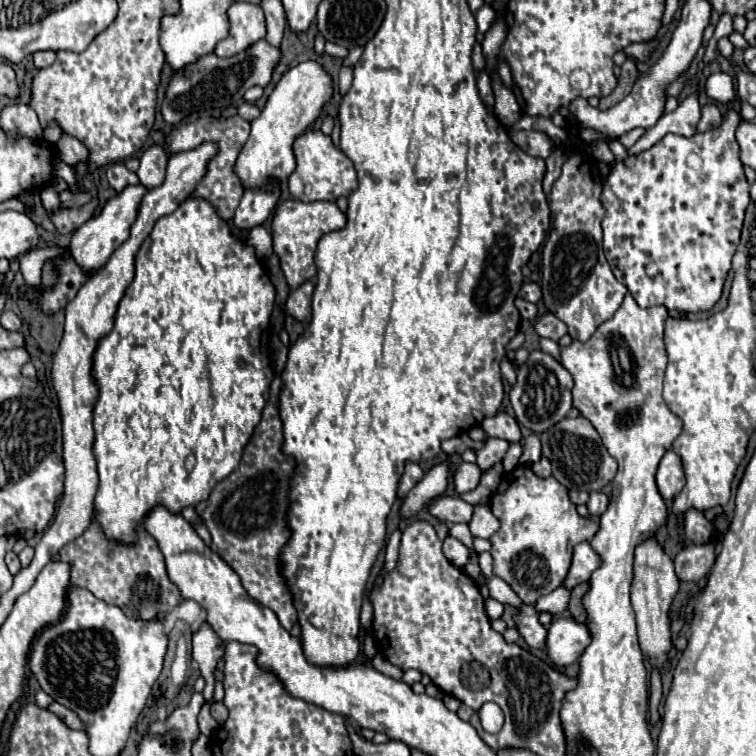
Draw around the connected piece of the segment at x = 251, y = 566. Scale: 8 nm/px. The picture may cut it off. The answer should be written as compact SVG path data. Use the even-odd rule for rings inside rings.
M280 374L274 376L270 384L270 400L262 410L262 420L256 426L248 446L244 448L238 468L216 484L210 498L196 504L194 510L208 528L212 536L210 548L220 554L230 568L242 578L246 592L268 606L280 620L280 624L290 630L298 622L298 614L292 602L292 592L280 574L280 554L292 536L288 526L290 514L290 482L296 474L296 460L282 452L284 432L278 412L278 396L282 390Z

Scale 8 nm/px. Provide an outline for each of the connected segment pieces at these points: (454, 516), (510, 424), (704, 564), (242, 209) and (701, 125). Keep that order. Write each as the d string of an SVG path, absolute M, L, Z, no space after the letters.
M440 496L438 500L434 500L434 504L430 506L430 514L434 514L438 520L444 522L470 522L474 508L472 504L460 500L458 496Z
M498 412L492 418L484 418L482 428L488 436L496 436L496 438L504 438L508 442L520 442L520 428L518 422L508 416L506 412Z
M688 544L674 558L676 574L680 580L698 582L710 572L714 560L716 560L716 546L714 544L700 544L700 546Z
M244 190L244 196L234 216L234 226L240 230L250 230L258 224L264 224L270 212L276 208L278 198L278 190L272 190L272 194L264 194L264 190Z
M708 104L702 108L702 118L698 122L698 132L708 132L716 126L720 126L722 122L722 114L718 112L718 106L716 104Z

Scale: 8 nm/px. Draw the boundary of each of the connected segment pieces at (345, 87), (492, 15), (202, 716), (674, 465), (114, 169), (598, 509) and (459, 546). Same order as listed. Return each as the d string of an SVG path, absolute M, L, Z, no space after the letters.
M342 67L339 72L339 93L343 97L351 88L353 81L353 69L349 67Z
M484 4L478 12L476 12L476 22L478 22L478 30L488 30L490 26L492 26L492 22L496 20L496 12L494 12L494 8L492 6L488 6L488 4Z
M208 700L208 702L205 702L198 716L200 732L208 737L212 736L214 730L217 730L219 726L210 713L210 707L212 704L214 704L214 700Z
M668 450L660 464L658 464L658 472L656 472L656 484L660 490L660 496L670 502L682 488L684 488L684 472L682 472L682 464L680 458Z
M116 162L116 164L110 164L108 170L106 170L106 176L108 176L108 182L110 186L120 192L124 186L128 184L138 184L138 176L134 172L130 172L122 162Z
M590 492L590 500L588 500L588 510L592 516L600 516L606 506L608 506L608 496L604 492Z
M448 536L448 538L444 540L444 556L446 556L454 566L462 568L462 562L468 560L468 548L466 548L460 540Z

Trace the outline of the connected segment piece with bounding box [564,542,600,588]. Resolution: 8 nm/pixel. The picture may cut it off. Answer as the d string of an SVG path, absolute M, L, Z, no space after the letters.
M580 542L574 546L574 558L568 572L568 578L564 582L566 588L574 588L580 582L586 582L592 576L592 570L600 566L600 558L596 558L596 552L592 550L590 542Z

